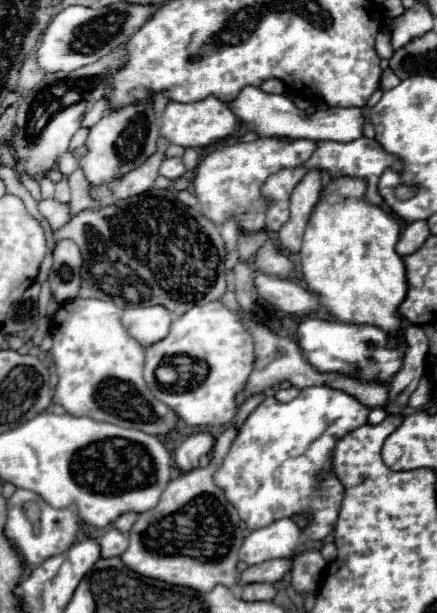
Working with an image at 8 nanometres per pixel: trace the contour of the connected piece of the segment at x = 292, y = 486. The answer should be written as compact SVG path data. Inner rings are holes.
M307 387L301 391L297 399L289 403L281 403L275 397L267 397L241 425L241 431L235 443L231 445L231 451L213 475L215 485L223 489L227 501L237 509L239 517L247 523L249 531L267 527L273 521L291 517L295 513L311 511L313 521L305 529L305 535L309 539L325 539L335 527L345 488L335 475L321 477L321 473L332 472L331 458L337 441L343 435L365 425L367 415L369 407L365 407L359 399L331 387Z

